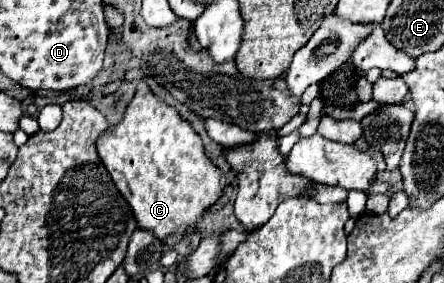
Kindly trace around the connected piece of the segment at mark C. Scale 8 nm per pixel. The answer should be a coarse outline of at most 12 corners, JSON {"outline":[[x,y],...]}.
{"outline":[[138,84],[96,146],[170,248],[226,188],[194,128]]}

